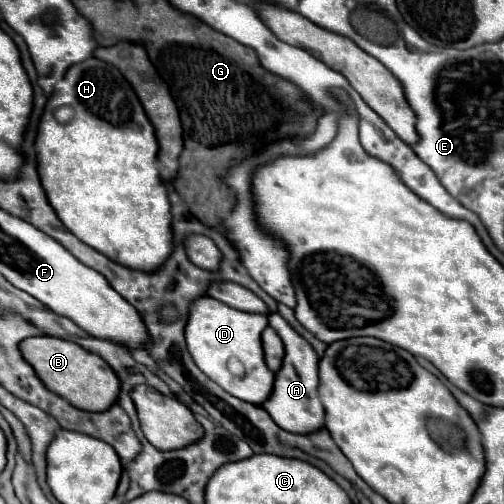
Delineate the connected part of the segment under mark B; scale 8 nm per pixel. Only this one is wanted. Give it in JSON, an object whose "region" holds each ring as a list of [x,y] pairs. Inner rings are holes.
{"region":[[[37,335],[25,339],[19,349],[23,359],[35,369],[43,385],[55,395],[69,401],[73,407],[81,411],[105,411],[117,401],[119,379],[115,377],[113,369],[99,355],[85,351],[77,343],[49,335]]]}

